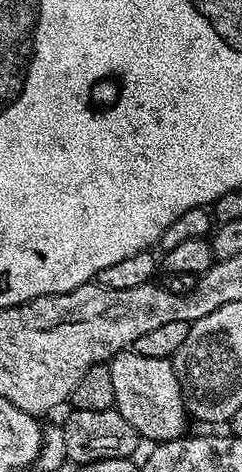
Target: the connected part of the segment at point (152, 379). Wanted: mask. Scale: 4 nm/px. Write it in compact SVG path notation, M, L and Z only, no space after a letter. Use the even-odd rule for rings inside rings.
M132 349L117 352L109 362L115 391L114 407L144 440L153 444L180 439L186 433L188 407L181 380L170 359L150 358Z

